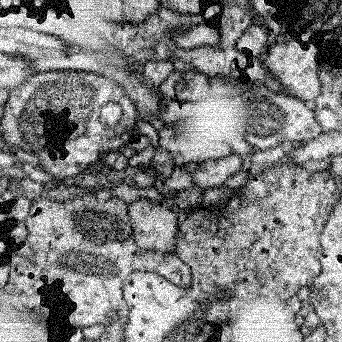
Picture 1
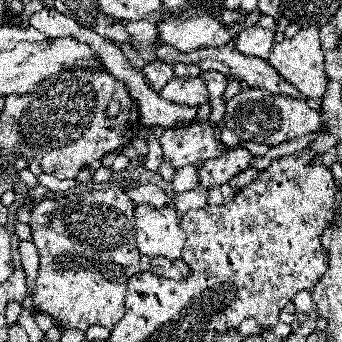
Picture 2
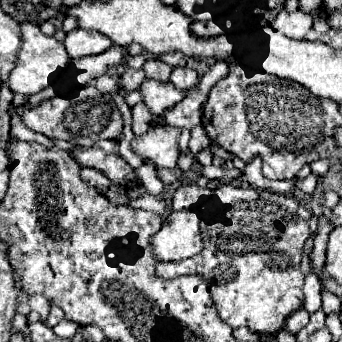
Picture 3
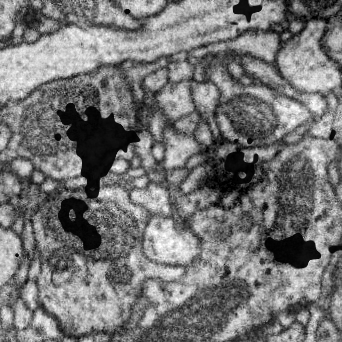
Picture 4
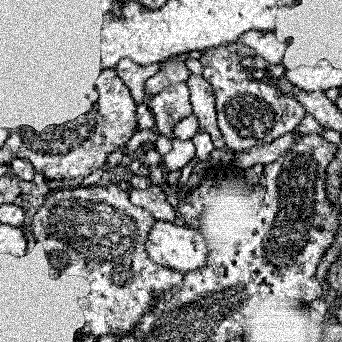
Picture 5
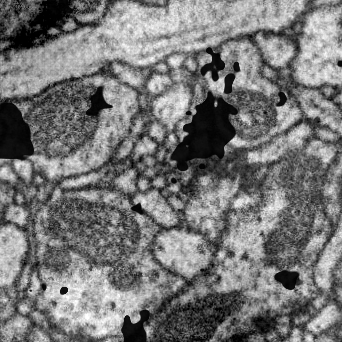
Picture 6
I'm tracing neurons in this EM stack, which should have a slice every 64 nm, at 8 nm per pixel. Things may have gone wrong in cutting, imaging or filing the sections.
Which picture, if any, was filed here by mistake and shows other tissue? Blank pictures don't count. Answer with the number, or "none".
none

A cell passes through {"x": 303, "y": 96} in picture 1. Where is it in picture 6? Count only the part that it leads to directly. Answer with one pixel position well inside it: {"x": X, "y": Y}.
{"x": 327, "y": 56}

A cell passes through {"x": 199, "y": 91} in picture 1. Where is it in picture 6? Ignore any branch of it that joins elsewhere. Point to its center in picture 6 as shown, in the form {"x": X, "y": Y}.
{"x": 168, "y": 109}

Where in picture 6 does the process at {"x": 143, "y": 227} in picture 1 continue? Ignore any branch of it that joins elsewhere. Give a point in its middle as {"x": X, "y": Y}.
{"x": 181, "y": 251}

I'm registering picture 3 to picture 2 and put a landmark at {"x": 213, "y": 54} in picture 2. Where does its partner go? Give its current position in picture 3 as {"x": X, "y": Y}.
{"x": 128, "y": 54}

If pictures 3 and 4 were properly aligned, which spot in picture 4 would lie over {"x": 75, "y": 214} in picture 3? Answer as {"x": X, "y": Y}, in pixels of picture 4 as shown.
{"x": 266, "y": 214}

